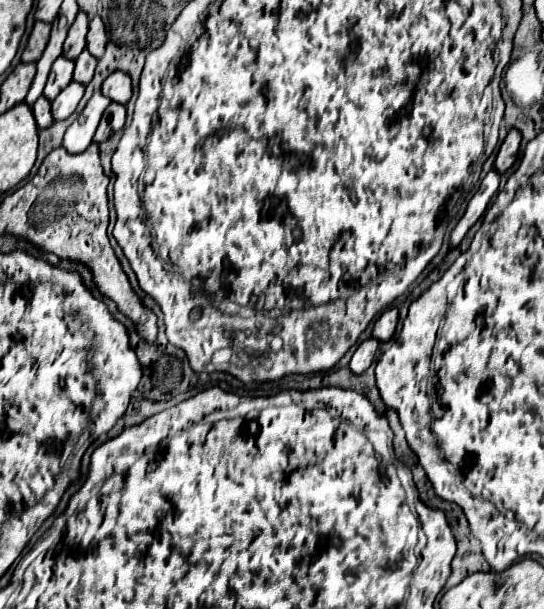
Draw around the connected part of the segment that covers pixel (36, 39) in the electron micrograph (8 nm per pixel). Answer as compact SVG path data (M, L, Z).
M35 22L33 26L33 32L29 36L29 44L23 52L23 62L37 62L47 46L47 40L49 40L49 32L51 32L51 24L47 22Z

